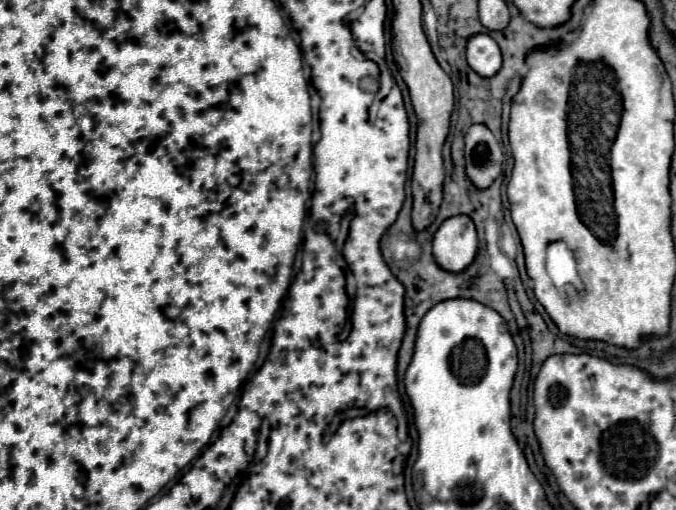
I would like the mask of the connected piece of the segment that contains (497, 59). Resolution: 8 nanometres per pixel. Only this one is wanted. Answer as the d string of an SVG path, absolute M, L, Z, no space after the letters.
M477 33L467 41L467 61L481 77L491 77L501 69L501 51L487 33Z

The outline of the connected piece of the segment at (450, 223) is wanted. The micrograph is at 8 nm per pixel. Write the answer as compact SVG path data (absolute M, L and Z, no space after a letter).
M453 215L441 223L433 237L433 257L449 271L465 269L477 253L477 233L471 217Z

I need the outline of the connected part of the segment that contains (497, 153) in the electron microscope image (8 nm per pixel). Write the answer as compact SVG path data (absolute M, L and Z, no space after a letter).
M475 123L465 133L465 161L467 161L467 175L477 187L489 187L501 171L503 151L493 133Z

